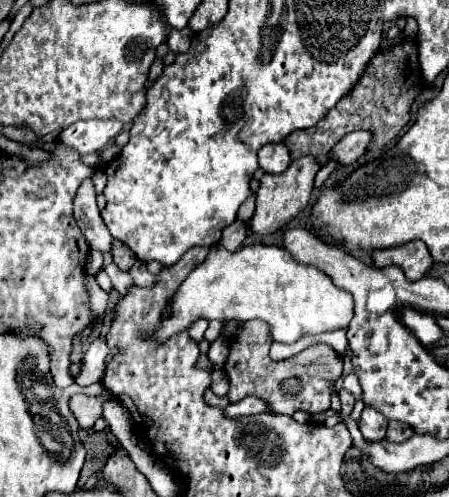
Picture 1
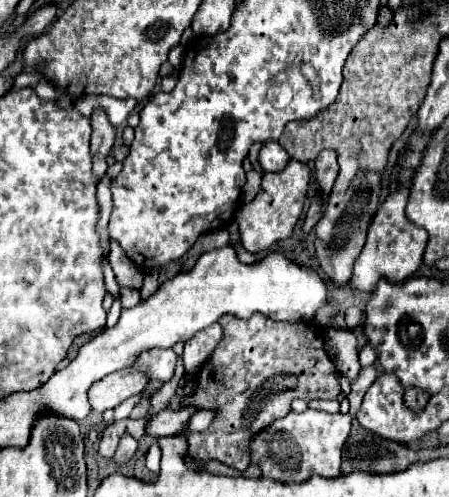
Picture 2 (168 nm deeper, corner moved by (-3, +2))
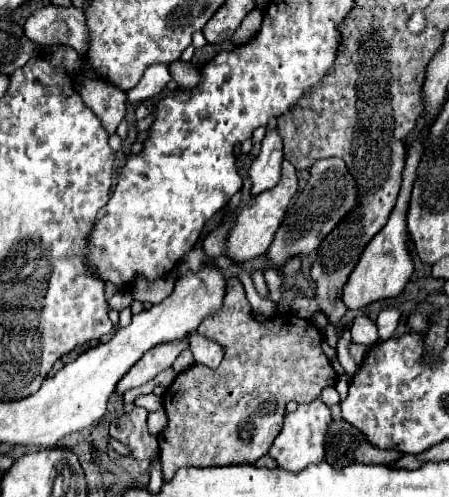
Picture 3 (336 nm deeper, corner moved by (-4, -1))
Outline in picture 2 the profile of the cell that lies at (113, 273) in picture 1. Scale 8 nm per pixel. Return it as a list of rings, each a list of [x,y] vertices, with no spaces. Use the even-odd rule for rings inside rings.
[[[122,289],[120,303],[122,303],[122,307],[134,307],[134,305],[138,305],[140,303],[140,291],[136,293],[134,289]]]

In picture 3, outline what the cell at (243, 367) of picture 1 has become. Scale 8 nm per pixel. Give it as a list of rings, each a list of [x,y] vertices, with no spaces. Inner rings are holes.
[[[237,278],[229,282],[229,294],[219,316],[203,320],[199,334],[215,340],[223,348],[223,360],[217,368],[205,364],[193,364],[189,370],[177,374],[175,382],[165,390],[163,406],[167,412],[167,428],[159,436],[159,452],[163,464],[163,480],[171,480],[173,474],[183,466],[233,466],[233,464],[253,464],[265,456],[283,428],[285,406],[291,400],[313,402],[323,388],[335,386],[335,370],[325,356],[321,344],[323,334],[309,322],[295,314],[273,316],[269,320],[255,320],[251,304],[245,296],[243,284]]]

